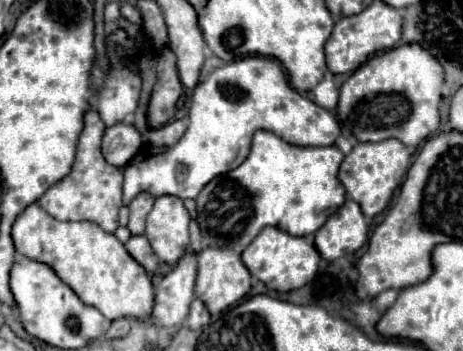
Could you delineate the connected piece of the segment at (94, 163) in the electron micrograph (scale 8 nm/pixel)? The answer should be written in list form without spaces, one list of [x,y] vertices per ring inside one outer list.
[[[94,109],[84,115],[84,131],[78,139],[76,161],[60,183],[50,187],[36,203],[58,221],[94,221],[104,231],[114,233],[118,229],[118,211],[122,207],[122,169],[108,165],[100,153],[100,141],[106,125]]]

